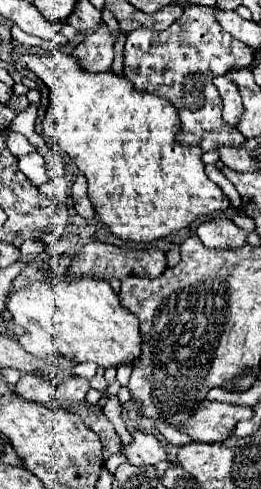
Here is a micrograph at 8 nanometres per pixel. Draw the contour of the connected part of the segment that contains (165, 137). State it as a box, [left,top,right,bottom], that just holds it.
[17,51,231,243]

